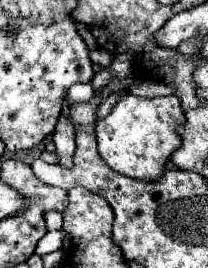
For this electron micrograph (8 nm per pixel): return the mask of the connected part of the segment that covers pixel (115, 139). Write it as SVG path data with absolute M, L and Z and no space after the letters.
M133 93L119 95L111 113L95 123L97 151L105 163L121 175L145 181L161 177L165 171L165 161L181 145L175 125L183 123L183 119L181 103L175 95L153 99L137 97Z

